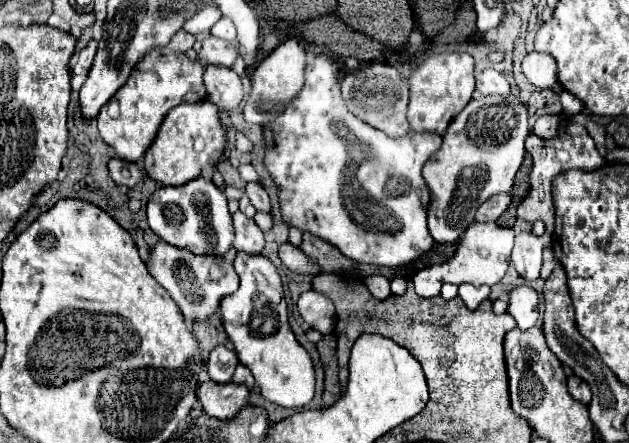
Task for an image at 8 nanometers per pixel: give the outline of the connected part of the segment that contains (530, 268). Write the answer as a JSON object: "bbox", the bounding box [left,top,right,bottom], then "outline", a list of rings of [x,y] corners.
{"bbox":[512,232,550,282],"outline":[[[522,232],[516,236],[516,244],[512,250],[512,262],[516,266],[516,272],[528,282],[536,280],[540,276],[542,250],[548,242],[546,238],[550,238],[550,236],[544,234],[538,238],[532,232]]]}

